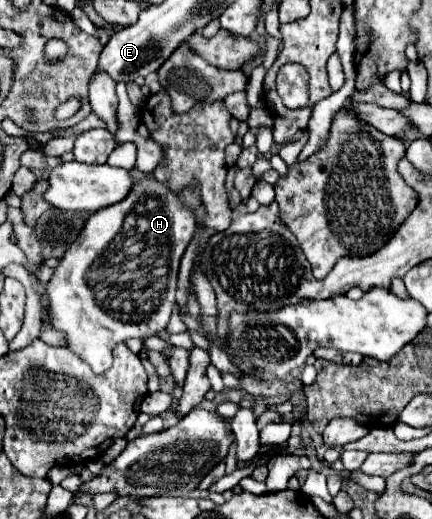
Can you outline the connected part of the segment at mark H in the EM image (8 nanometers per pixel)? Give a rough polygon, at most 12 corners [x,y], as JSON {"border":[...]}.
{"border":[[131,171],[53,269],[47,321],[97,375],[163,331],[199,187]]}

